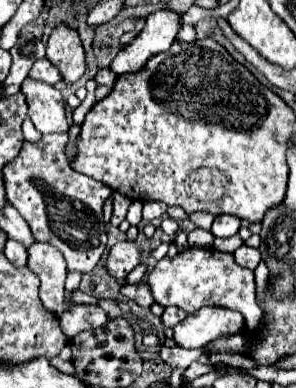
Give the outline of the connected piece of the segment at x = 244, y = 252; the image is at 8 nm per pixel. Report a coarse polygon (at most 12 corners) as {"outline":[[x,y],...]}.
{"outline":[[243,244],[235,250],[235,262],[255,270],[261,254]]}

